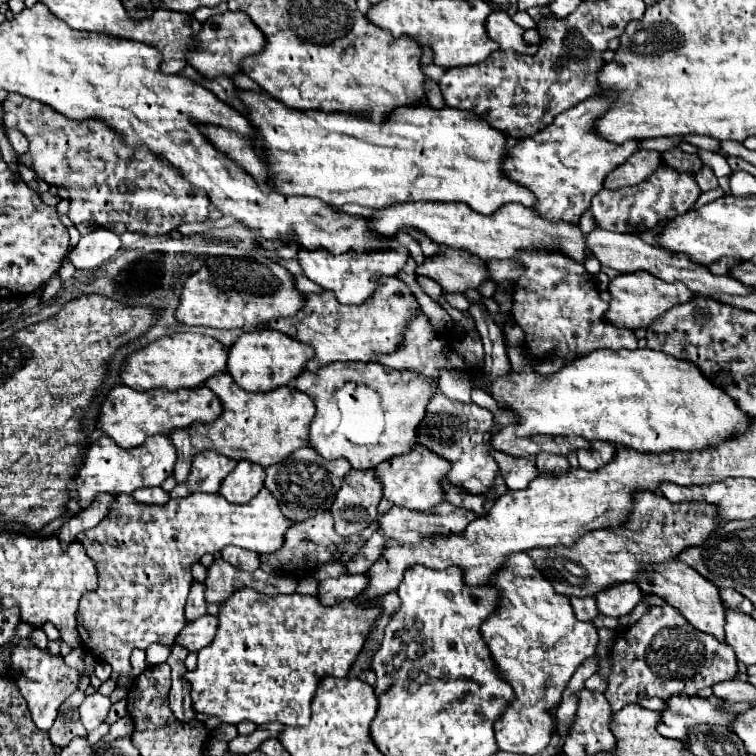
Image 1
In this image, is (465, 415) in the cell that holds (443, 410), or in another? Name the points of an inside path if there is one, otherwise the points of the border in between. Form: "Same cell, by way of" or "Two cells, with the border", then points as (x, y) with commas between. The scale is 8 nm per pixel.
Same cell, by way of (454, 410)

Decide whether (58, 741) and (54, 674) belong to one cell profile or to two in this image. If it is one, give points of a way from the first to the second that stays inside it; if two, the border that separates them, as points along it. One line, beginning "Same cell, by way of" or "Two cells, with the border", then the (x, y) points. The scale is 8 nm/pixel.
Two cells, with the border (48, 732), (58, 717), (61, 705), (78, 688)

